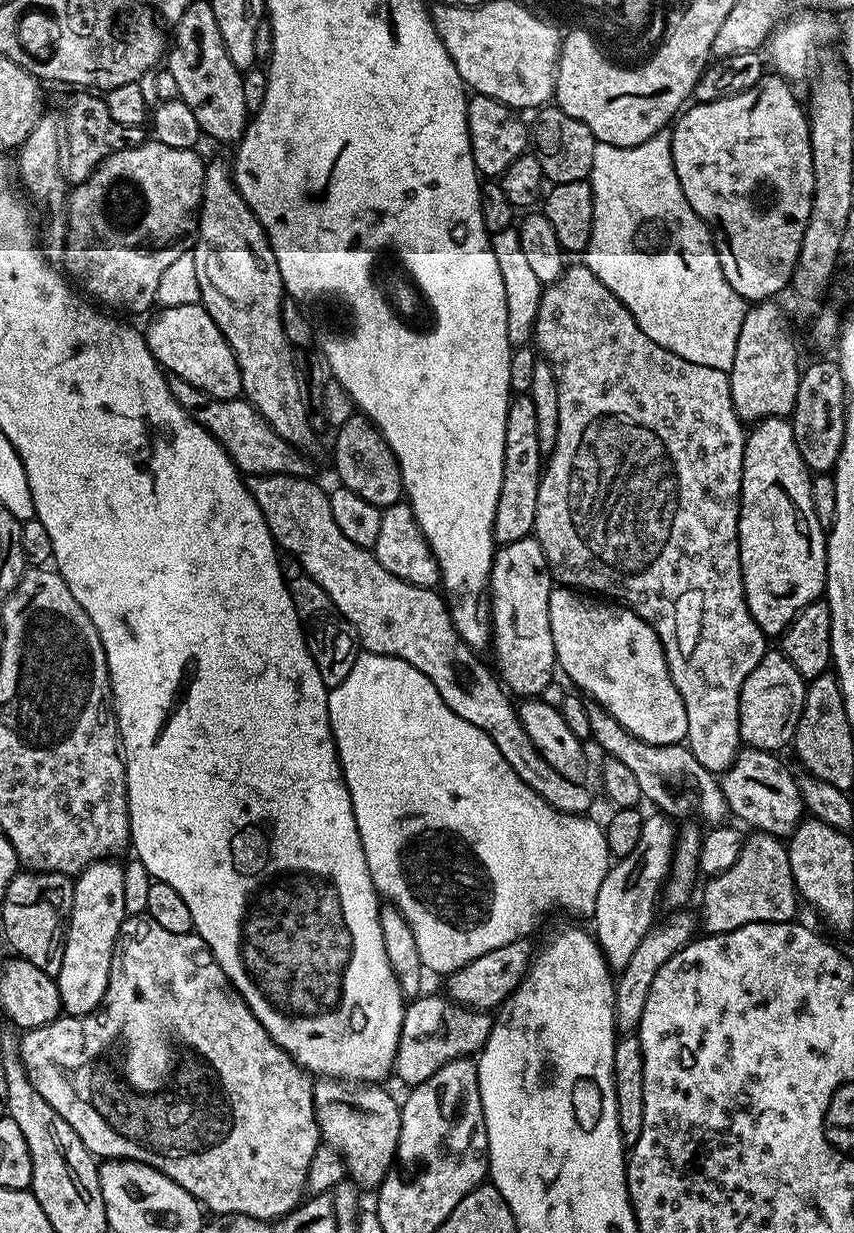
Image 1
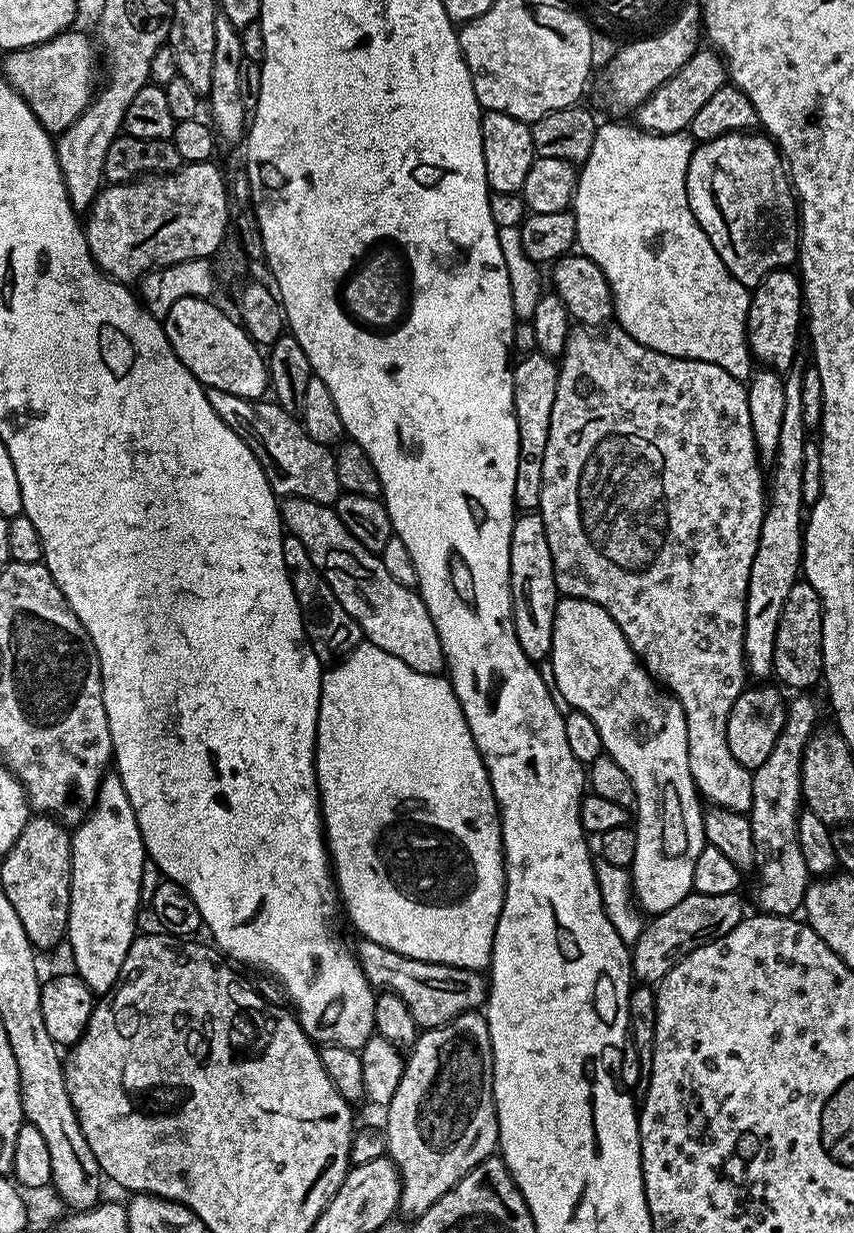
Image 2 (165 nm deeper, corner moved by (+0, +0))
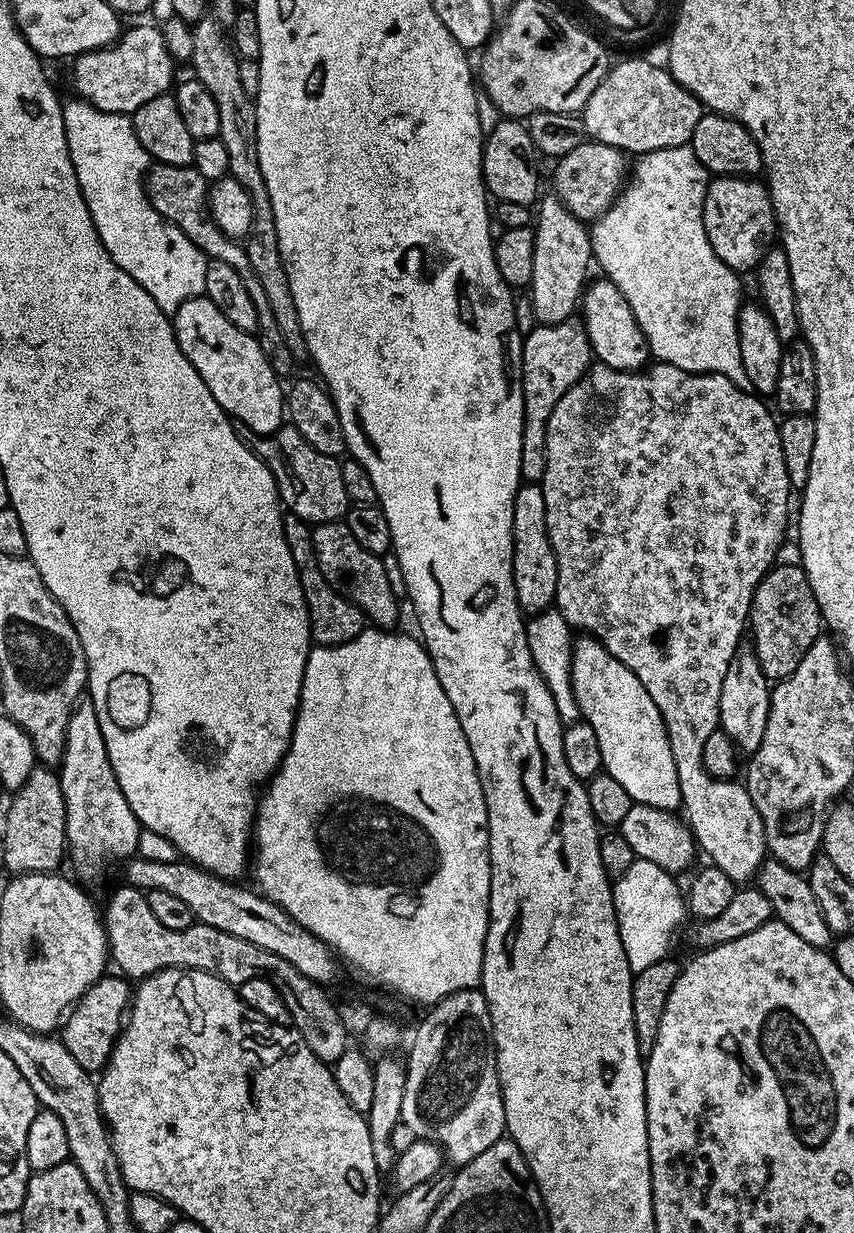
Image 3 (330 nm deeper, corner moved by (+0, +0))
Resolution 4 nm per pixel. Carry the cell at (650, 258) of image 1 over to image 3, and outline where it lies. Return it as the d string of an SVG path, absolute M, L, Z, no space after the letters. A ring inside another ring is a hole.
M688 144L674 146L666 150L646 152L637 160L640 161L637 164L635 161L631 165L630 179L625 183L620 195L591 225L590 235L595 263L597 265L600 263L600 268L604 271L601 273L607 279L612 280L614 286L618 286L618 290L626 298L626 302L630 302L630 310L634 310L634 318L638 322L638 326L642 326L642 334L648 343L649 353L659 363L678 366L678 370L686 370L687 372L717 372L730 378L730 382L734 382L734 386L747 389L748 379L746 378L746 370L742 370L742 354L738 338L738 314L742 303L742 297L740 297L741 277L730 266L726 266L726 262L722 262L722 258L718 258L718 254L714 254L714 246L710 246L710 238L706 234L706 226L704 225L704 199L710 174L702 166L702 162L698 162L698 154L694 154L694 150Z

